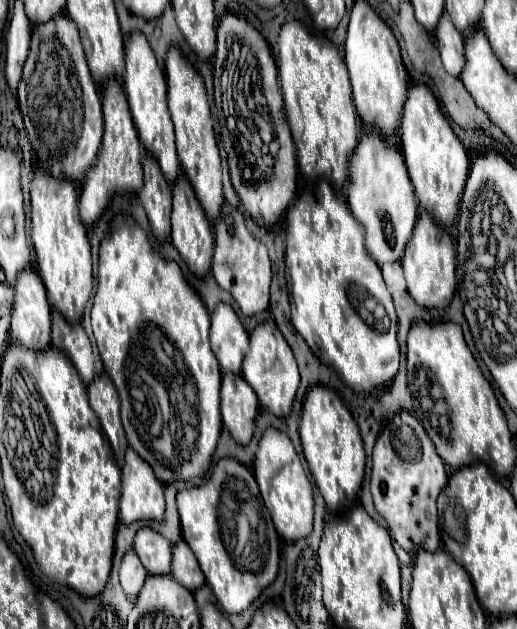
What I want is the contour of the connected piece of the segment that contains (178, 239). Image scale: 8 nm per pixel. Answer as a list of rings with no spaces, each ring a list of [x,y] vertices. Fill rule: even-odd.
[[[181,173],[177,177],[177,181],[173,183],[173,213],[171,213],[171,239],[173,245],[177,247],[177,251],[181,253],[181,257],[187,261],[189,269],[203,277],[211,271],[211,259],[213,259],[213,231],[211,231],[211,223],[203,211],[203,207],[199,205],[195,191],[191,187],[191,183],[187,181],[187,177]]]

